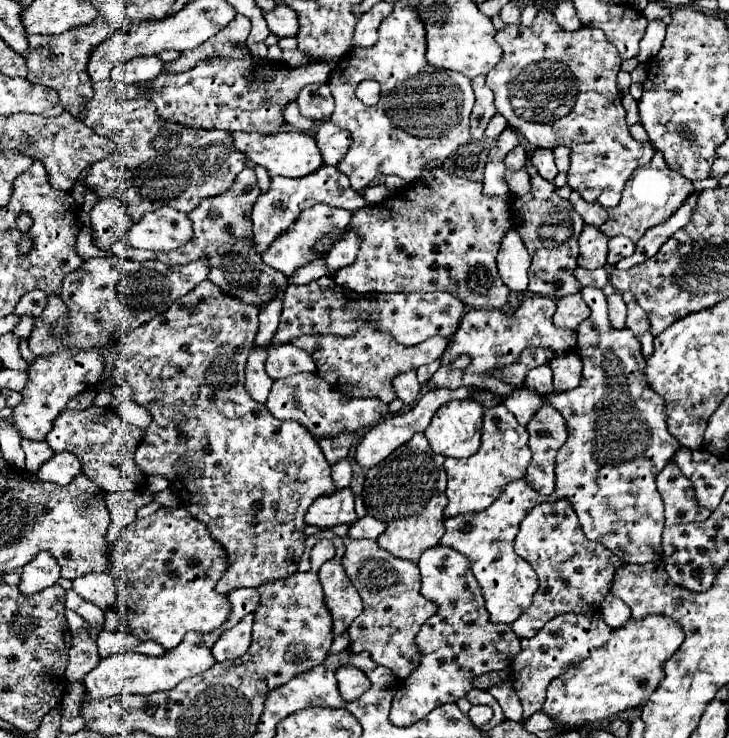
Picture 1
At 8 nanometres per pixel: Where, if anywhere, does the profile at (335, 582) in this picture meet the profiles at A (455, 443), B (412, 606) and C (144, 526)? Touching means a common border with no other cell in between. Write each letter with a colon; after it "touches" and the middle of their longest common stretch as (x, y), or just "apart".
A: apart
B: touches (351, 583)
C: apart

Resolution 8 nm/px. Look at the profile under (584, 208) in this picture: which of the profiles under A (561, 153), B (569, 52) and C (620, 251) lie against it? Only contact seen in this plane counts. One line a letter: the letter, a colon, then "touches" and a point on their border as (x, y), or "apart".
A: apart
B: touches (583, 198)
C: apart

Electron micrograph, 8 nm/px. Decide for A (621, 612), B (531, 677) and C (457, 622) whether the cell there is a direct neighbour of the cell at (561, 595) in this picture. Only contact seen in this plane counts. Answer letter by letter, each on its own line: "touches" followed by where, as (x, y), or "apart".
A: touches (603, 600)
B: touches (557, 616)
C: touches (515, 632)

